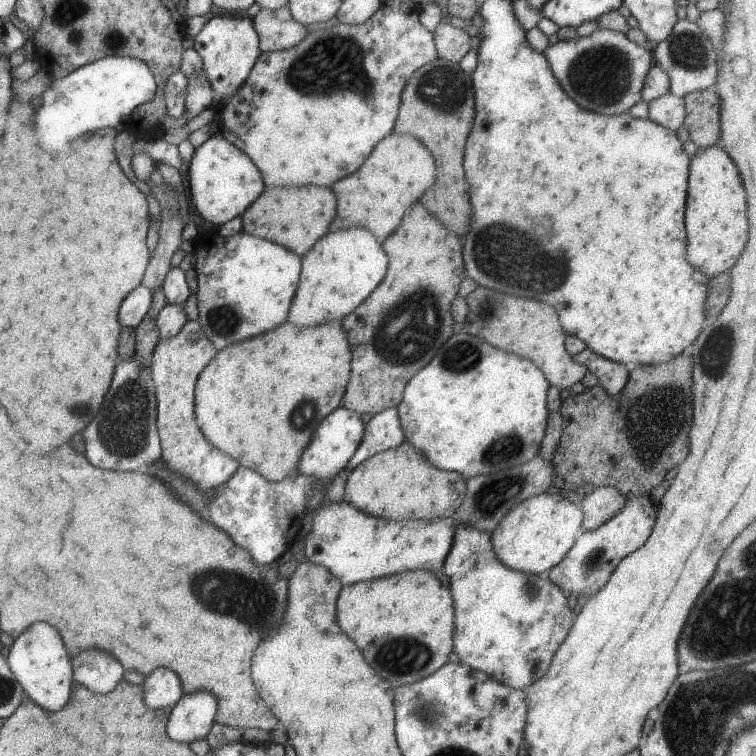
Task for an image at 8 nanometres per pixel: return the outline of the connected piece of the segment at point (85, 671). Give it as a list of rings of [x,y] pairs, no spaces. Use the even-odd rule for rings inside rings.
[[[83,650],[70,658],[73,667],[72,682],[85,686],[91,692],[107,692],[122,678],[121,664],[103,650]]]

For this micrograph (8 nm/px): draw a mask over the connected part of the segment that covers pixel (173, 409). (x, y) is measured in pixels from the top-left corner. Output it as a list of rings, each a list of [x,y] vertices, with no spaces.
[[[187,319],[177,334],[157,341],[149,366],[156,398],[155,422],[160,440],[160,458],[172,471],[182,474],[199,490],[213,490],[224,483],[240,465],[237,459],[213,446],[195,420],[194,384],[216,351],[197,320]]]

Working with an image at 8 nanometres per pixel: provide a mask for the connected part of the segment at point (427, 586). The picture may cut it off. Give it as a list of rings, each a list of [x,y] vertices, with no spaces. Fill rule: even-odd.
[[[415,570],[401,572],[393,576],[383,576],[377,580],[342,585],[336,600],[337,624],[345,636],[349,636],[355,646],[363,652],[365,660],[373,670],[393,682],[393,686],[409,684],[429,676],[445,664],[452,651],[454,608],[452,596],[447,587],[443,587],[431,572]]]

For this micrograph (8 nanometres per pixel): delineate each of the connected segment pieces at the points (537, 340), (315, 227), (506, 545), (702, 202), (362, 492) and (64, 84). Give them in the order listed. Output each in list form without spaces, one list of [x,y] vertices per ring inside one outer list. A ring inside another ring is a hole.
[[[475,288],[464,299],[468,306],[462,322],[465,333],[478,336],[494,348],[529,359],[544,374],[549,386],[563,390],[580,382],[583,370],[578,363],[572,362],[570,354],[565,350],[566,335],[552,306],[537,300],[499,294],[487,288]]]
[[[267,186],[245,207],[240,214],[242,231],[285,246],[297,256],[303,256],[313,242],[327,232],[335,214],[335,196],[329,188],[319,186]]]
[[[542,492],[518,502],[493,527],[490,541],[496,557],[510,569],[534,575],[544,575],[555,566],[580,534],[583,518],[579,506],[563,496]]]
[[[714,145],[699,148],[690,156],[688,166],[686,203],[685,260],[707,278],[731,268],[741,254],[747,240],[745,190],[737,168],[722,148]]]
[[[407,441],[354,466],[344,484],[344,500],[365,514],[393,520],[433,520],[453,516],[464,501],[466,478],[435,468]]]
[[[105,55],[94,59],[93,62],[84,64],[79,68],[73,69],[63,78],[53,79],[49,87],[39,96],[40,105],[35,108],[35,136],[39,144],[49,150],[49,152],[61,152],[73,140],[75,136],[83,132],[93,132],[109,126],[118,132],[124,130],[124,124],[129,118],[129,114],[140,104],[149,102],[156,91],[151,69],[137,57],[121,55]]]

